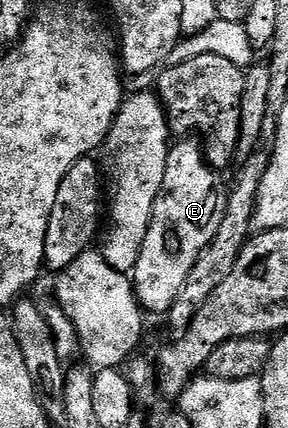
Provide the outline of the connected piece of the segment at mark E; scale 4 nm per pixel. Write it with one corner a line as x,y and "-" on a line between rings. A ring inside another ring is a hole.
184,137
171,144
164,192
156,201
152,224
136,262
135,294
148,313
167,313
172,308
200,255
211,247
228,211
229,184
220,180
221,172
208,162
203,146
195,142
195,138

